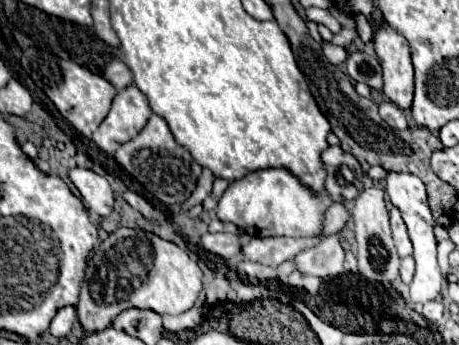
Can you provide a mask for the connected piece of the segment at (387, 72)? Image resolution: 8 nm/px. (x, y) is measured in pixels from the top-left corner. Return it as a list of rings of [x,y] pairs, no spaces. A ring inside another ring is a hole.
[[[381,23],[375,31],[375,53],[383,67],[383,93],[401,109],[411,109],[413,103],[413,65],[409,43]]]

